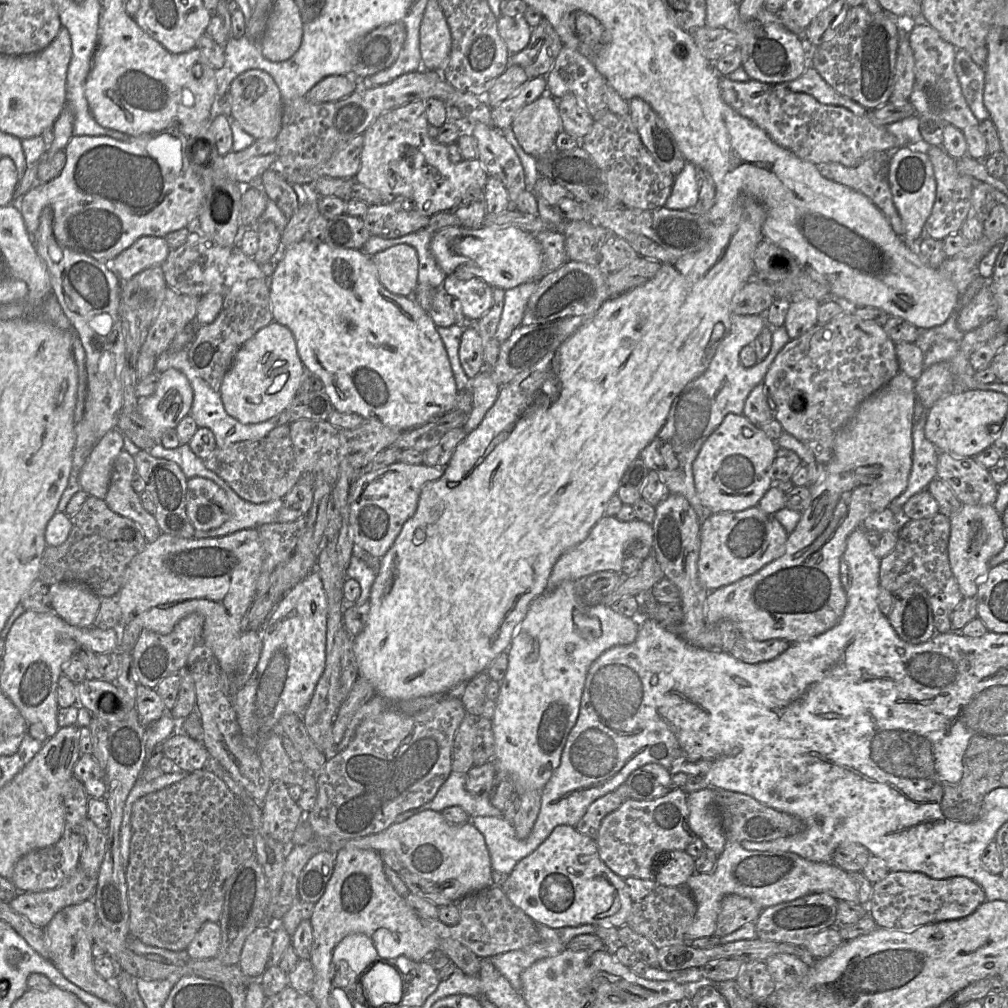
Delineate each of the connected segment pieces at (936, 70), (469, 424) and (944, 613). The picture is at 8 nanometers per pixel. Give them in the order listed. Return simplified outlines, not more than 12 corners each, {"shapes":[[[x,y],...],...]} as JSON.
{"shapes":[[[930,24],[909,33],[916,87],[984,162],[987,141],[962,94],[957,48]],[[491,371],[470,380],[473,407],[463,426],[474,431],[494,405],[501,387]],[[949,516],[904,519],[880,560],[880,586],[918,584],[936,633],[964,596],[952,573]]]}

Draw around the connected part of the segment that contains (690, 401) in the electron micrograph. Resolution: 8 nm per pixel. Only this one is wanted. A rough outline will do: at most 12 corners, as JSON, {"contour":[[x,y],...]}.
{"contour":[[731,313],[707,369],[675,397],[640,457],[709,515],[693,462],[728,413],[743,414],[773,360],[741,349],[768,325]]}

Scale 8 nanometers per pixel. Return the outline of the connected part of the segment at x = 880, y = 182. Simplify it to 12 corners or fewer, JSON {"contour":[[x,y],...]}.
{"contour":[[892,152],[860,164],[818,164],[827,179],[860,192],[904,235],[888,173]]}

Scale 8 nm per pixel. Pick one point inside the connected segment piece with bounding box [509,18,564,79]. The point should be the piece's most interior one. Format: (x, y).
(537, 58)

